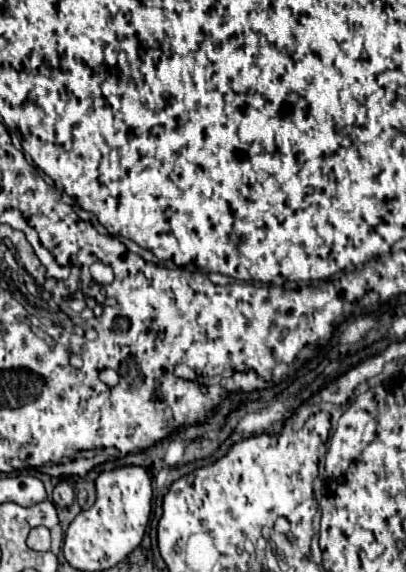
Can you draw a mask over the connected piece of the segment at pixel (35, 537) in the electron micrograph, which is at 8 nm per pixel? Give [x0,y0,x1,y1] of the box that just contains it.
[30,526,50,552]

